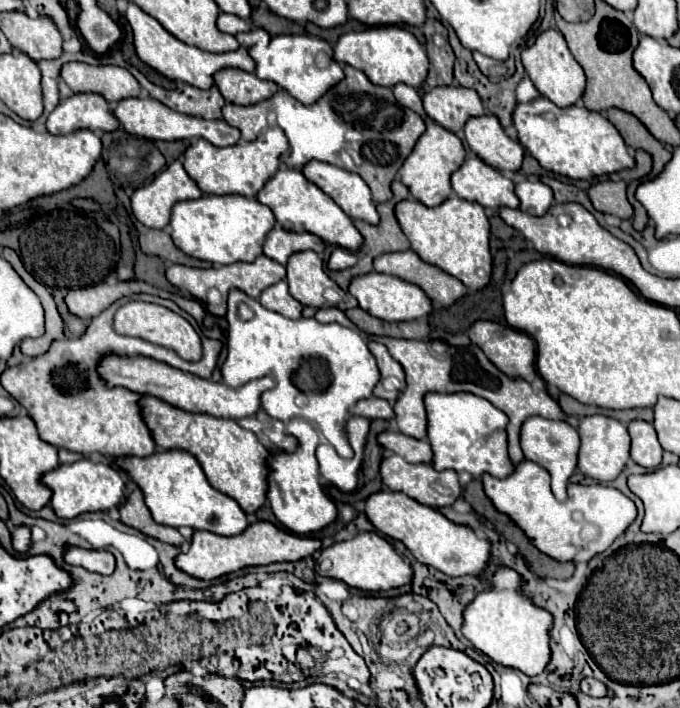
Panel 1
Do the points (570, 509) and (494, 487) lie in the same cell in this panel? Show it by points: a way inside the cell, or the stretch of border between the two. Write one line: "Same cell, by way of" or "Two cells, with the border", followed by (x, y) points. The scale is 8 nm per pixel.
Same cell, by way of (528, 516)

